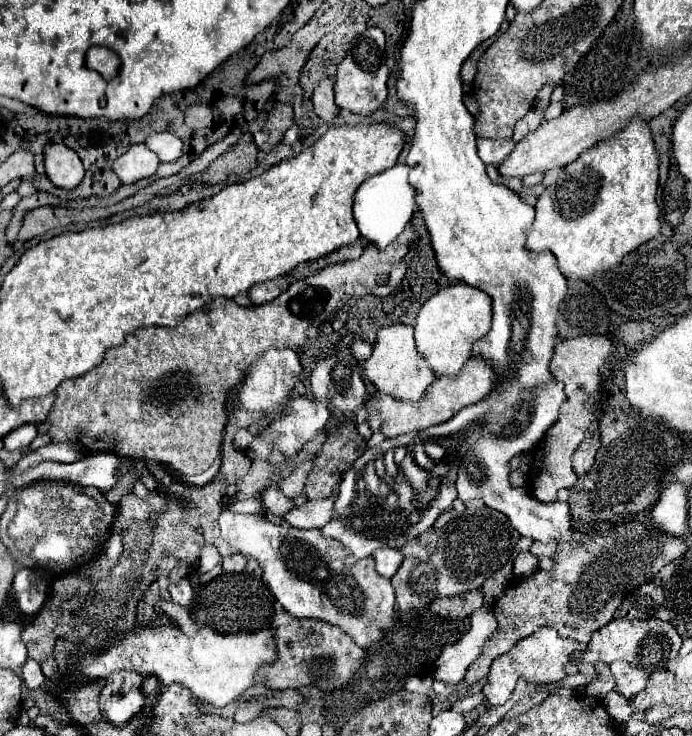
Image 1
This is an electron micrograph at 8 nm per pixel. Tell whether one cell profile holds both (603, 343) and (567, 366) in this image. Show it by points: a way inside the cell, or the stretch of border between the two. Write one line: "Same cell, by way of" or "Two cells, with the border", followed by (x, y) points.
Same cell, by way of (584, 360)

